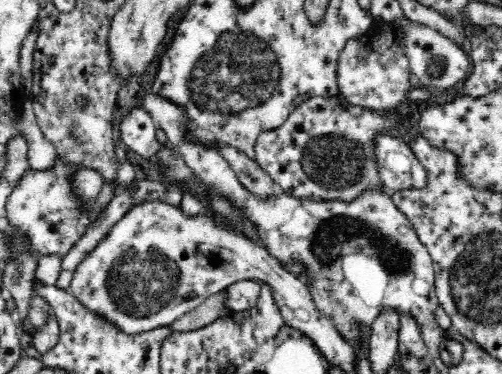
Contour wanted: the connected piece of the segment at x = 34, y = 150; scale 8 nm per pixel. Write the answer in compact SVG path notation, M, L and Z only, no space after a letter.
M24 97L24 105L18 118L18 125L20 126L20 136L27 143L27 163L29 168L33 170L55 170L55 166L58 164L55 145L49 142L41 127L37 125L37 117L33 110L31 97Z

